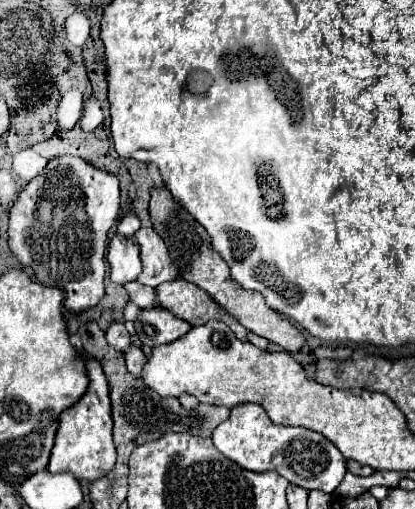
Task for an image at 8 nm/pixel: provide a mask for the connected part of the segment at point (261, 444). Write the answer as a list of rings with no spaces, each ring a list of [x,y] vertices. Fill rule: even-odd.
[[[243,403],[233,407],[229,419],[213,431],[213,443],[217,451],[221,451],[227,459],[235,461],[243,469],[259,473],[275,471],[289,483],[307,491],[319,489],[323,493],[333,493],[347,473],[345,457],[329,439],[303,427],[273,425],[265,409],[257,403]]]

